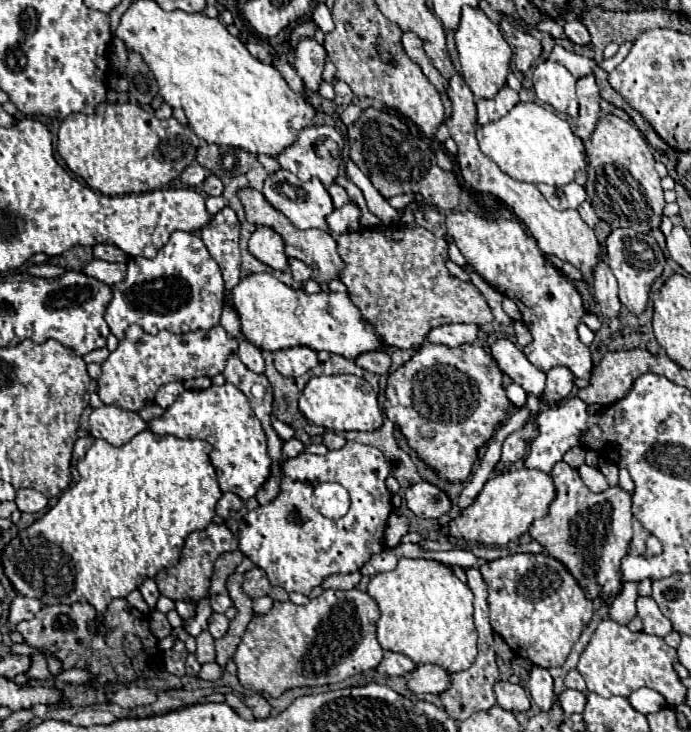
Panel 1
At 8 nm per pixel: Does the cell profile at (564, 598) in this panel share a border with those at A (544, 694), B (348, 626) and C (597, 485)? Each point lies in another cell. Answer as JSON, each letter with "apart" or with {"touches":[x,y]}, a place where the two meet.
{"A":{"touches":[543,667]},"B":"apart","C":"apart"}

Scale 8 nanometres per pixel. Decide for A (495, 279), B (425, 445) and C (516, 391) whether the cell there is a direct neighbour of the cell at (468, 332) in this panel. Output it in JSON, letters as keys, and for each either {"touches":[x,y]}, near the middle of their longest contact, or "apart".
{"A":"apart","B":{"touches":[449,345]},"C":"apart"}

